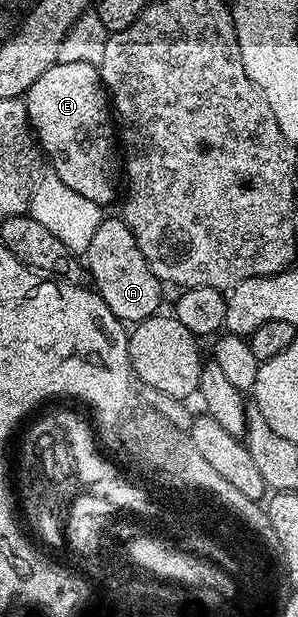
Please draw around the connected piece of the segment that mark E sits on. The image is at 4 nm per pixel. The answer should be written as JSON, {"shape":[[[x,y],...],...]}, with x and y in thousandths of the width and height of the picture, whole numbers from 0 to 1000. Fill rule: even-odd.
{"shape":[[[188,100],[114,136],[101,136],[87,154],[94,196],[131,240],[174,261],[171,280],[221,298],[221,305],[248,305],[289,324],[315,324],[339,337],[389,314],[389,256],[396,263],[396,230],[383,222],[383,191],[369,183],[369,160],[336,128],[336,115],[289,102]]]}

